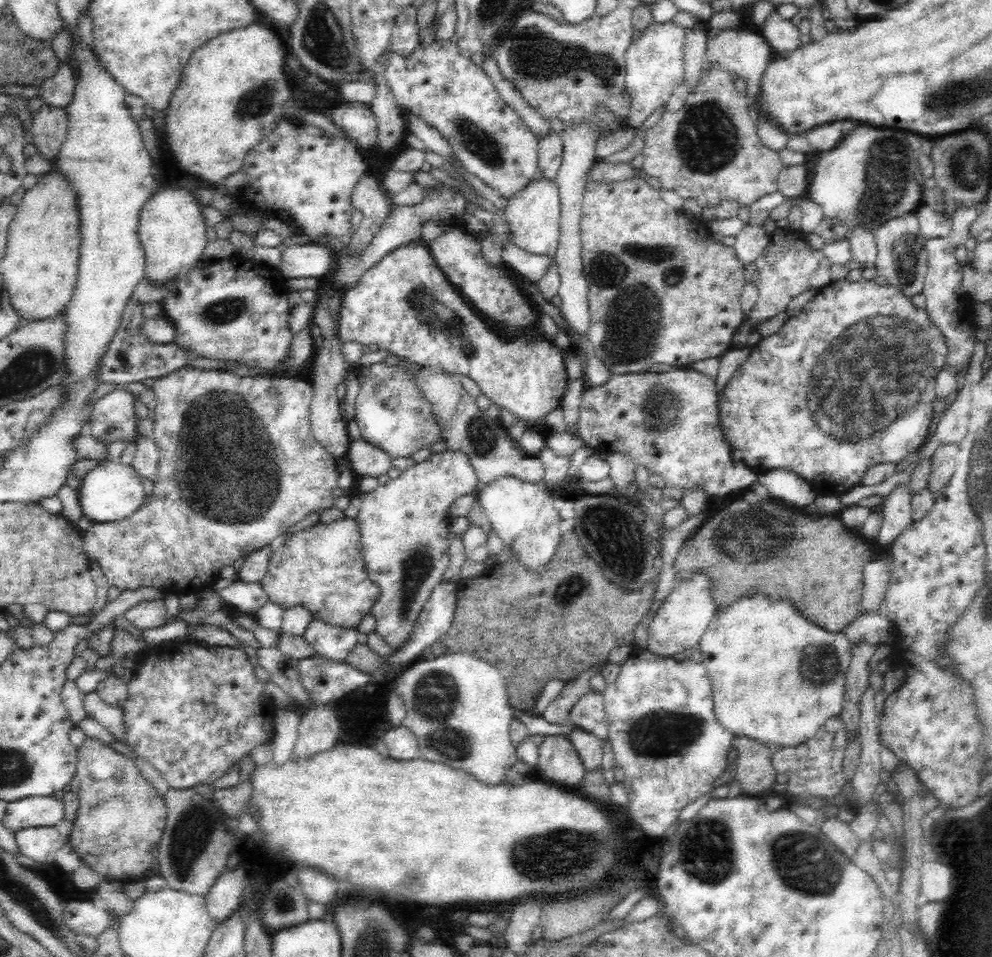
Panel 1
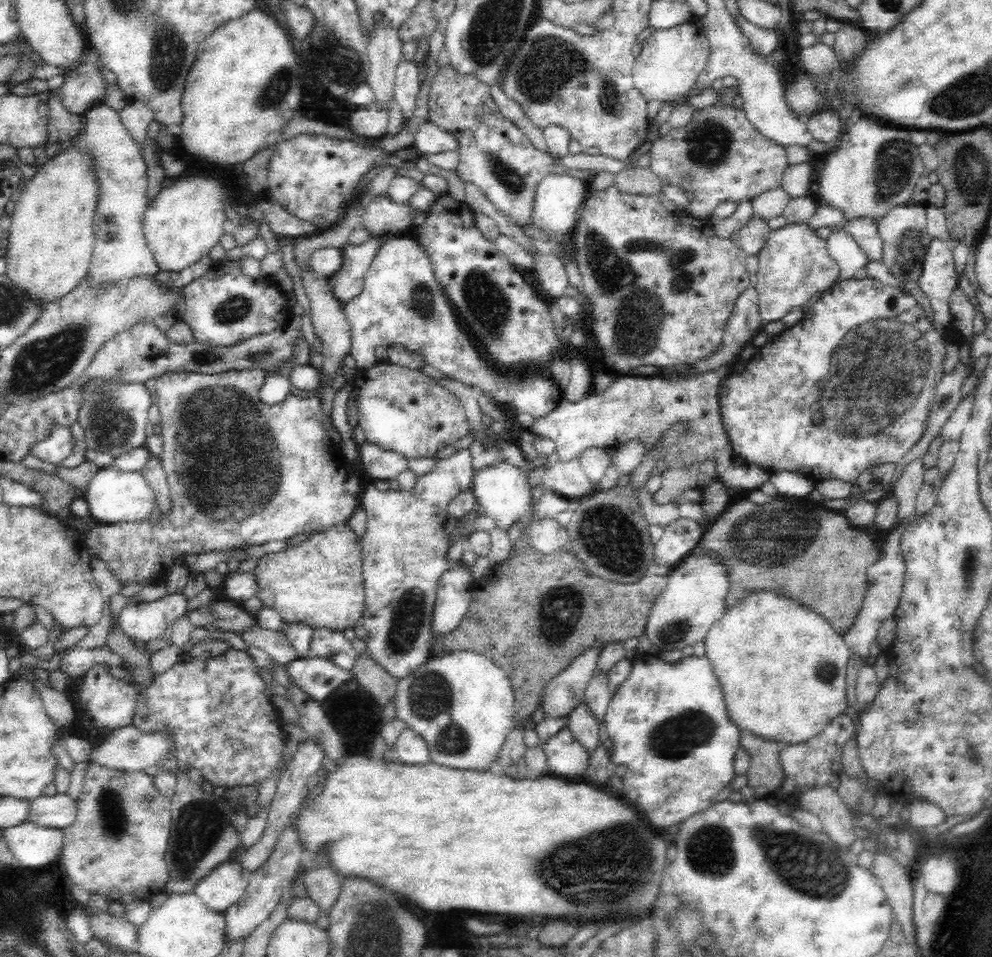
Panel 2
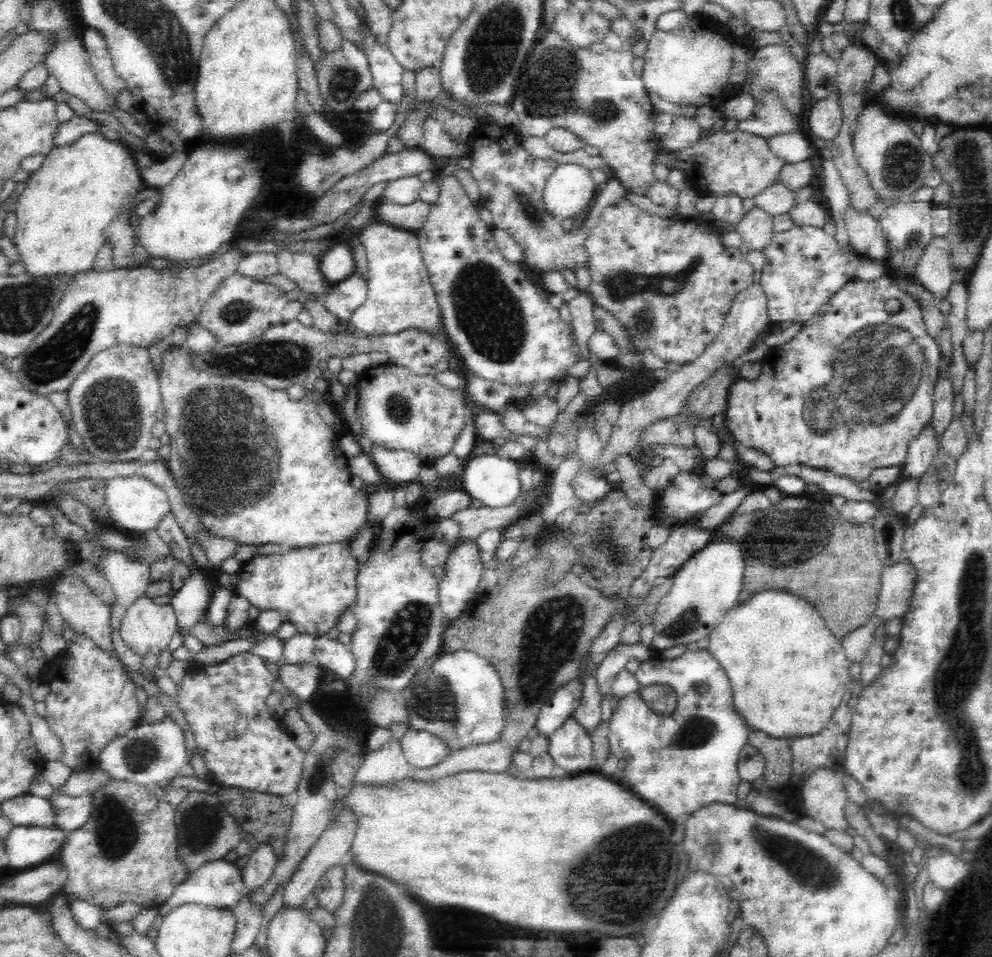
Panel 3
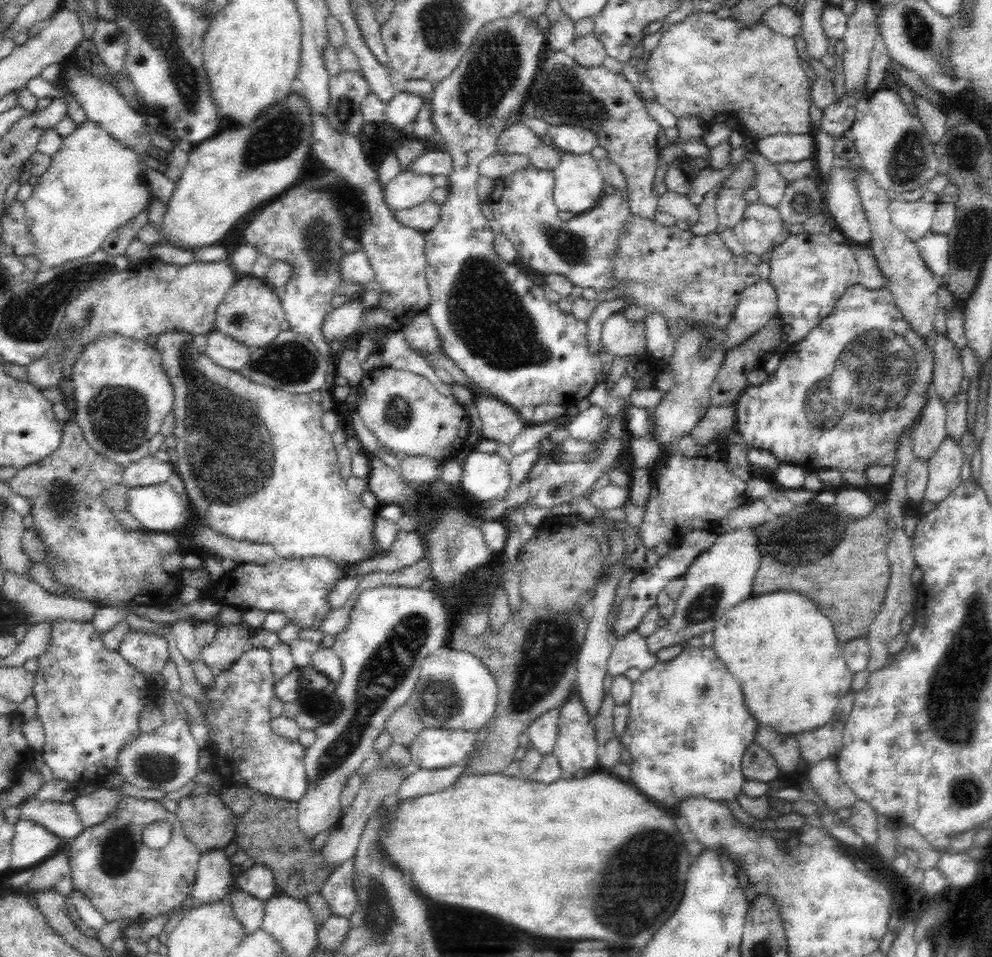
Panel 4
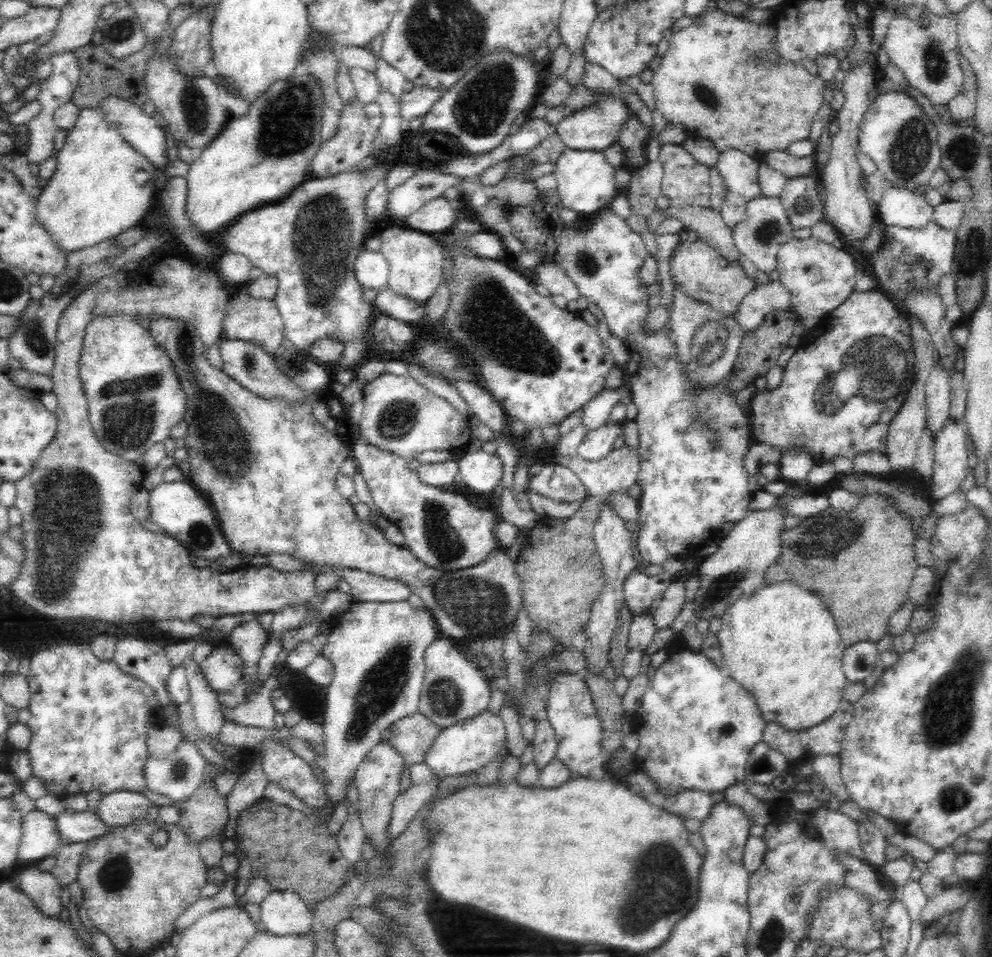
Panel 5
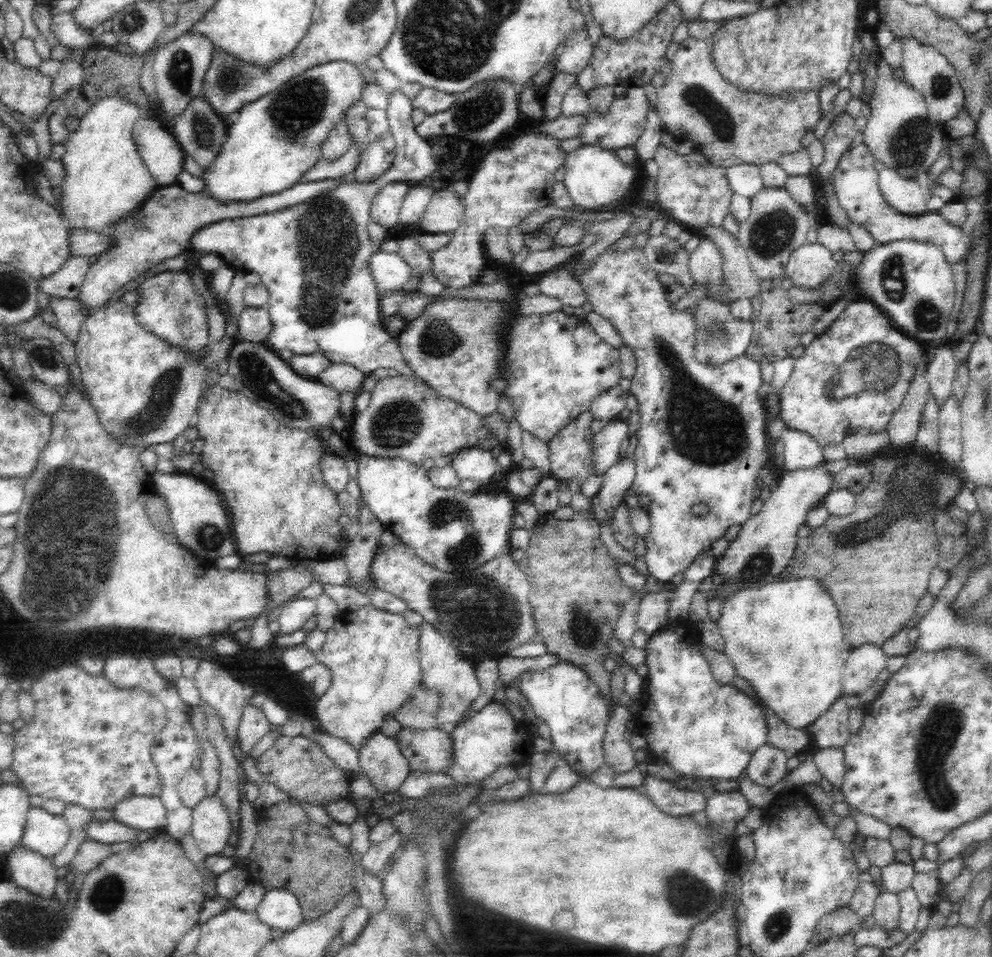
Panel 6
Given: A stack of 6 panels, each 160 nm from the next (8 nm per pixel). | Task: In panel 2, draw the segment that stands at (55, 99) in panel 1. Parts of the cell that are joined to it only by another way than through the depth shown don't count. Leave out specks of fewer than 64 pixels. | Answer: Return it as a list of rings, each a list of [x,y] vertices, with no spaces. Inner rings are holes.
[[[91,44],[86,47],[87,59],[70,73],[64,73],[63,86],[54,90],[64,108],[72,114],[82,115],[86,108],[98,100],[104,100],[107,84],[100,75],[100,55]]]

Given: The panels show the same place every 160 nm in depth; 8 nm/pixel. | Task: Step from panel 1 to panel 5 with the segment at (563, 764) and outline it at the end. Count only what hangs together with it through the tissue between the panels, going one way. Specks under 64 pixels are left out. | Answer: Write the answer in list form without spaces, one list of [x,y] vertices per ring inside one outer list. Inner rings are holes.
[[[562,671],[551,680],[549,695],[547,696],[547,703],[543,715],[550,721],[556,733],[558,744],[555,758],[567,766],[572,776],[588,777],[594,768],[602,767],[606,762],[604,749],[602,749],[603,728],[600,717],[598,716],[598,711],[593,704],[594,701],[589,686],[586,684],[582,673],[577,674]]]

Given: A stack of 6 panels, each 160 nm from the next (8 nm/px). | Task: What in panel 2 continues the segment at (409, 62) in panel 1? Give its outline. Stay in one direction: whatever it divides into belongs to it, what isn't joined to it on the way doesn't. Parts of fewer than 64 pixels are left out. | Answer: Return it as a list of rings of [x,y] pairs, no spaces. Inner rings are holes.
[[[449,64],[438,70],[432,89],[429,91],[428,105],[428,120],[446,129],[458,141],[456,151],[458,151],[460,162],[456,171],[459,177],[463,181],[472,182],[474,186],[478,186],[497,210],[511,218],[518,226],[532,224],[530,216],[532,216],[532,206],[534,206],[534,194],[536,194],[540,180],[552,172],[554,158],[538,150],[522,133],[522,129],[500,113],[487,85],[471,74],[459,74]]]

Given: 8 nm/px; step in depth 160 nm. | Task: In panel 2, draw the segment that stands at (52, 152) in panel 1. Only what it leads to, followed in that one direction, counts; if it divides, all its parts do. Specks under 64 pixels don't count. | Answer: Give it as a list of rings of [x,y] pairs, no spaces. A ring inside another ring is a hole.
[[[49,91],[48,103],[48,144],[69,140],[78,134],[81,126],[80,114],[68,112],[60,97]]]

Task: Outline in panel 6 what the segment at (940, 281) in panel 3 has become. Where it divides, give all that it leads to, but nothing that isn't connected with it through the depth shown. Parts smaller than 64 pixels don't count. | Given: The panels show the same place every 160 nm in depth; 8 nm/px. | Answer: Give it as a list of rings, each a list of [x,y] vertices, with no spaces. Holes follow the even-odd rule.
[[[855,144],[846,151],[833,170],[834,190],[840,208],[848,215],[849,220],[863,226],[873,236],[876,244],[886,244],[895,240],[915,240],[930,242],[942,249],[946,261],[950,264],[960,262],[967,254],[970,238],[961,227],[950,224],[938,211],[929,211],[921,215],[910,216],[898,212],[890,206],[880,192],[878,171],[874,167],[874,155],[864,144]]]

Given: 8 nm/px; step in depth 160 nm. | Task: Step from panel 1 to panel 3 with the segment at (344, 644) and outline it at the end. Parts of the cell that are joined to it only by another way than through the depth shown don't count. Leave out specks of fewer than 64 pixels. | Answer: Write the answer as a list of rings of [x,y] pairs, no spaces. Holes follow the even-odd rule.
[[[324,635],[315,638],[315,662],[332,670],[335,679],[349,680],[355,667],[354,655],[339,640]]]

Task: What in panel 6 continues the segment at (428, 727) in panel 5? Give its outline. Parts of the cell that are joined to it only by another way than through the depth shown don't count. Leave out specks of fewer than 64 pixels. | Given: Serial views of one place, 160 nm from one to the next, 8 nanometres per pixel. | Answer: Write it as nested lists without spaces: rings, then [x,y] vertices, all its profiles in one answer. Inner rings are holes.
[[[401,728],[396,734],[399,750],[410,764],[418,771],[447,774],[451,768],[452,737],[445,728]]]

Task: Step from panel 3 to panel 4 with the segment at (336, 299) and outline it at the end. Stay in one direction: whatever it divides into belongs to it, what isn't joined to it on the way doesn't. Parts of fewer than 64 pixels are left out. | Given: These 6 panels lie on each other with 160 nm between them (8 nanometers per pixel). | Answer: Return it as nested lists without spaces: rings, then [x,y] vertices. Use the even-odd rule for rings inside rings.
[[[356,296],[355,300],[335,308],[323,325],[324,341],[330,346],[332,342],[343,342],[348,337],[353,337],[362,312],[364,312],[364,304],[361,296]]]

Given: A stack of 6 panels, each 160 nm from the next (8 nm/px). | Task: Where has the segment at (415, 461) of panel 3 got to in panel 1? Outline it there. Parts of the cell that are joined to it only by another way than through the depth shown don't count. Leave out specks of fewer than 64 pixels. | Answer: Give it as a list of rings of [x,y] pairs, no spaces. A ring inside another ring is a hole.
[[[350,439],[345,455],[356,476],[382,476],[392,466],[390,455],[367,440]]]

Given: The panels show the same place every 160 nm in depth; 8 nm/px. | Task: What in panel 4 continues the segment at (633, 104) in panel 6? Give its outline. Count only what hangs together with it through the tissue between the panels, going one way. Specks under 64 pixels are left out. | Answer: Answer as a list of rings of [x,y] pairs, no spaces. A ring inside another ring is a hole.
[[[550,125],[545,138],[552,140],[558,149],[577,155],[589,153],[598,146],[598,135],[580,125]]]

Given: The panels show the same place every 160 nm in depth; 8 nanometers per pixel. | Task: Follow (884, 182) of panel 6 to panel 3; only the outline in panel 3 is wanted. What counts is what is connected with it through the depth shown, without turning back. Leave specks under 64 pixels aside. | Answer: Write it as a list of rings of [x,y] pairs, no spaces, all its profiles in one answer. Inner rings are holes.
[[[910,199],[898,200],[895,204],[887,206],[878,218],[887,243],[890,243],[889,255],[885,264],[889,264],[893,270],[899,270],[899,272],[904,269],[915,270],[917,260],[934,238],[931,217],[934,205],[931,202],[918,202]]]

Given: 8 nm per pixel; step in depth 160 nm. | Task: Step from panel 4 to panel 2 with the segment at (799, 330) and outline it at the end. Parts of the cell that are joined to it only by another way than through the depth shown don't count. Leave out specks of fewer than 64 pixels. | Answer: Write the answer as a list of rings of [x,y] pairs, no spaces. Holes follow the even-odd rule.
[[[787,223],[771,230],[764,246],[758,251],[759,269],[754,277],[758,292],[762,324],[780,321],[792,308],[804,306],[818,293],[828,291],[840,279],[840,266],[830,256],[826,239],[822,239],[808,223]]]

